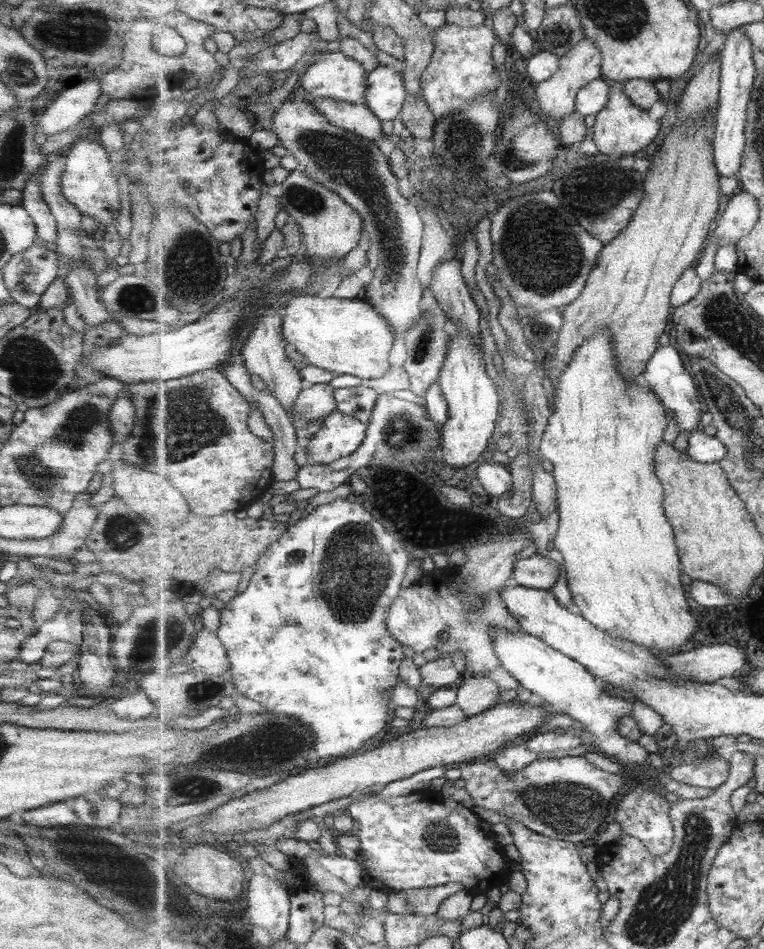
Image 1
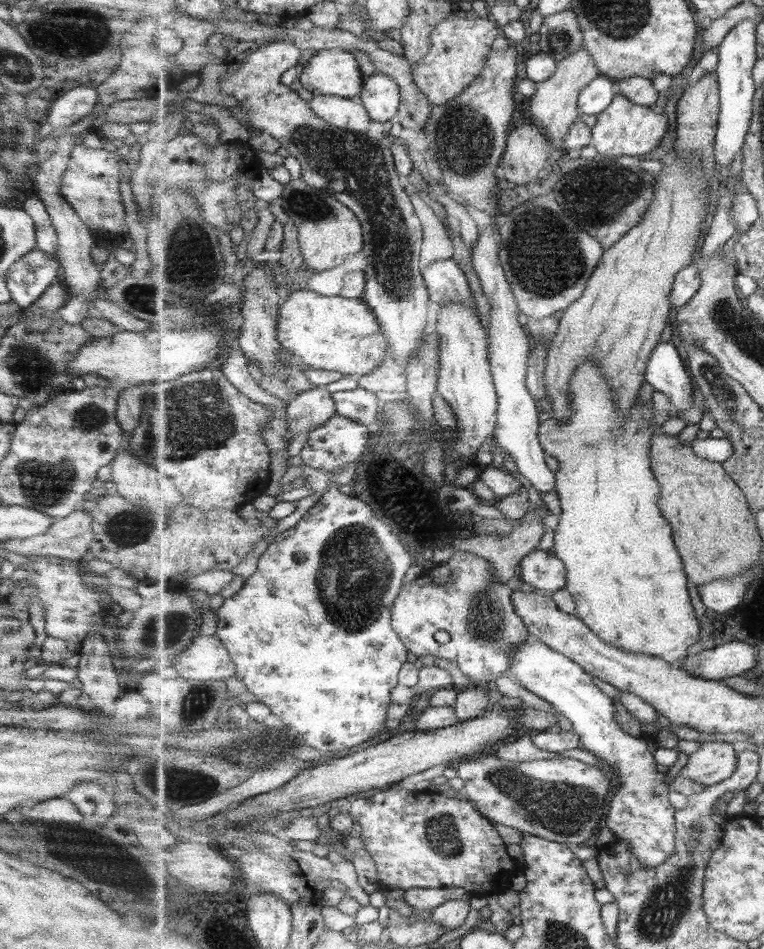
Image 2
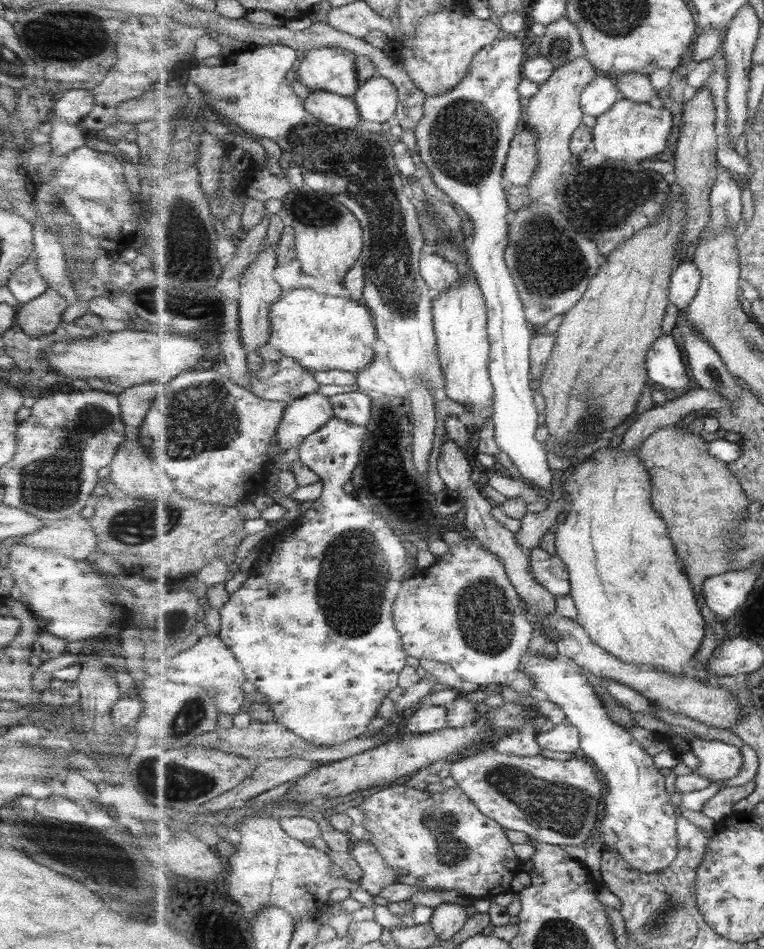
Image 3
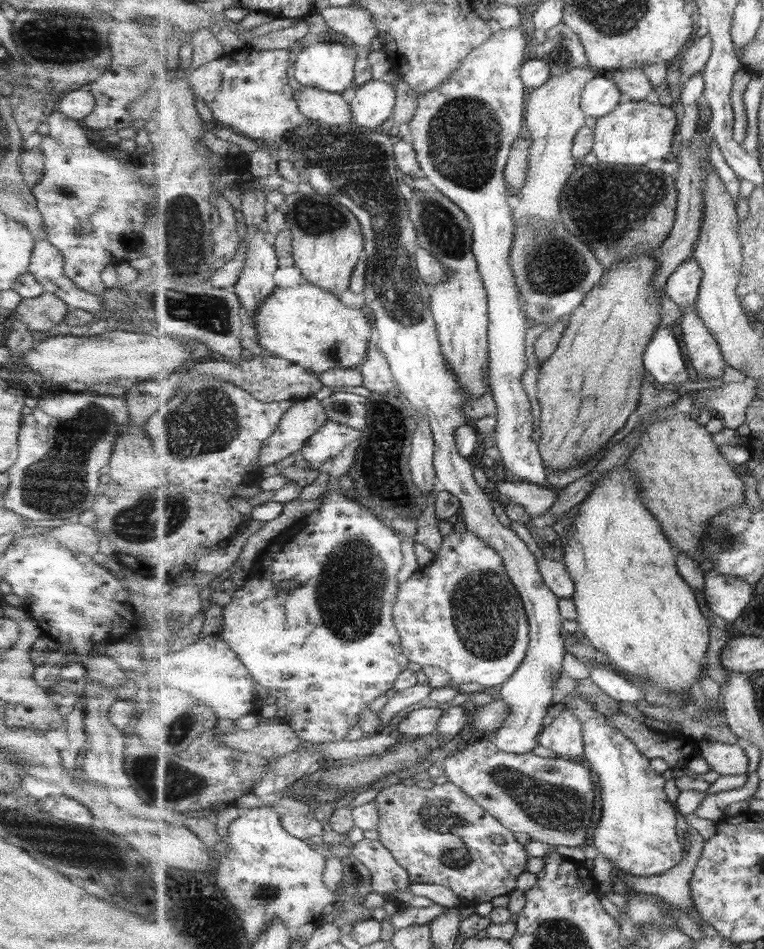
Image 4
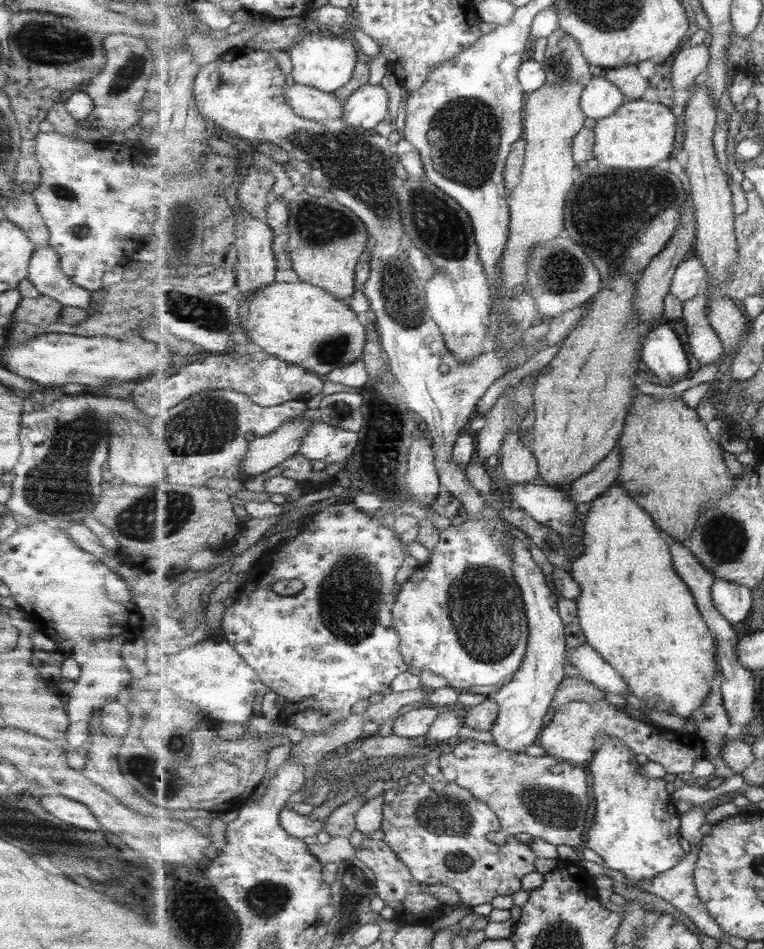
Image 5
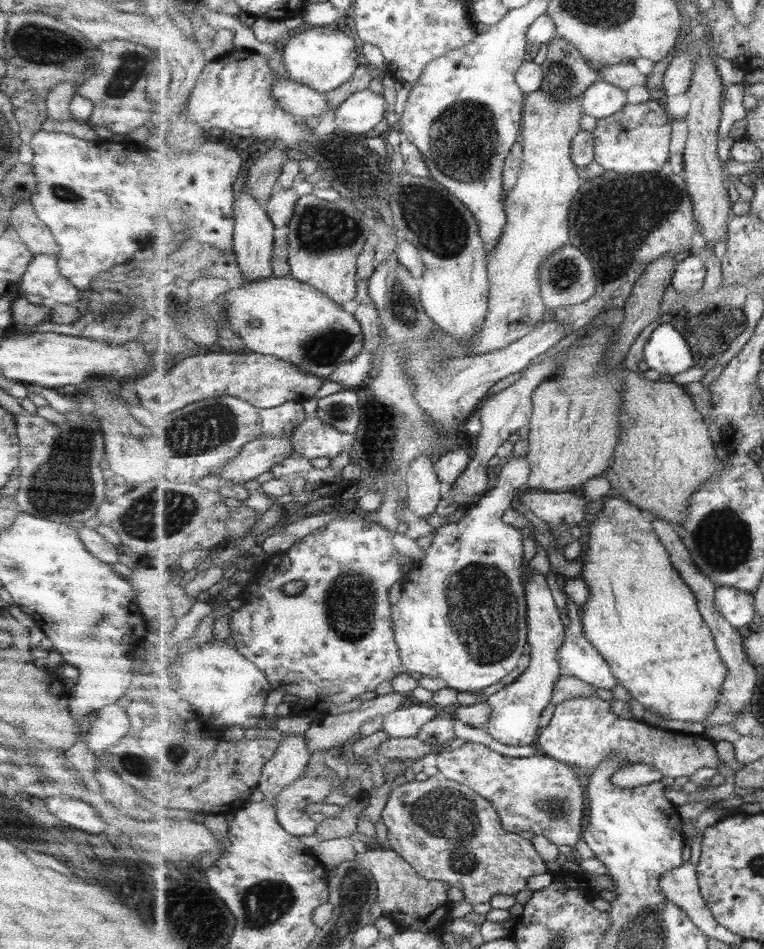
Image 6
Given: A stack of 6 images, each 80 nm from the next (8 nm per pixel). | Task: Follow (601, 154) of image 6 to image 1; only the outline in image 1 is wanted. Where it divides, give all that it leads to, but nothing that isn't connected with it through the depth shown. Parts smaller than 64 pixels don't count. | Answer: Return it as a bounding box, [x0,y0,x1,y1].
[593,90,661,154]

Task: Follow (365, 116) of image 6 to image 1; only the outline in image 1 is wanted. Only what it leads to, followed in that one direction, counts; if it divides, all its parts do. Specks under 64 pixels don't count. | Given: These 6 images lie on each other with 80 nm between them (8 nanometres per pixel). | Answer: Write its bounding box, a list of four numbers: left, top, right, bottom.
[366,64,408,121]

